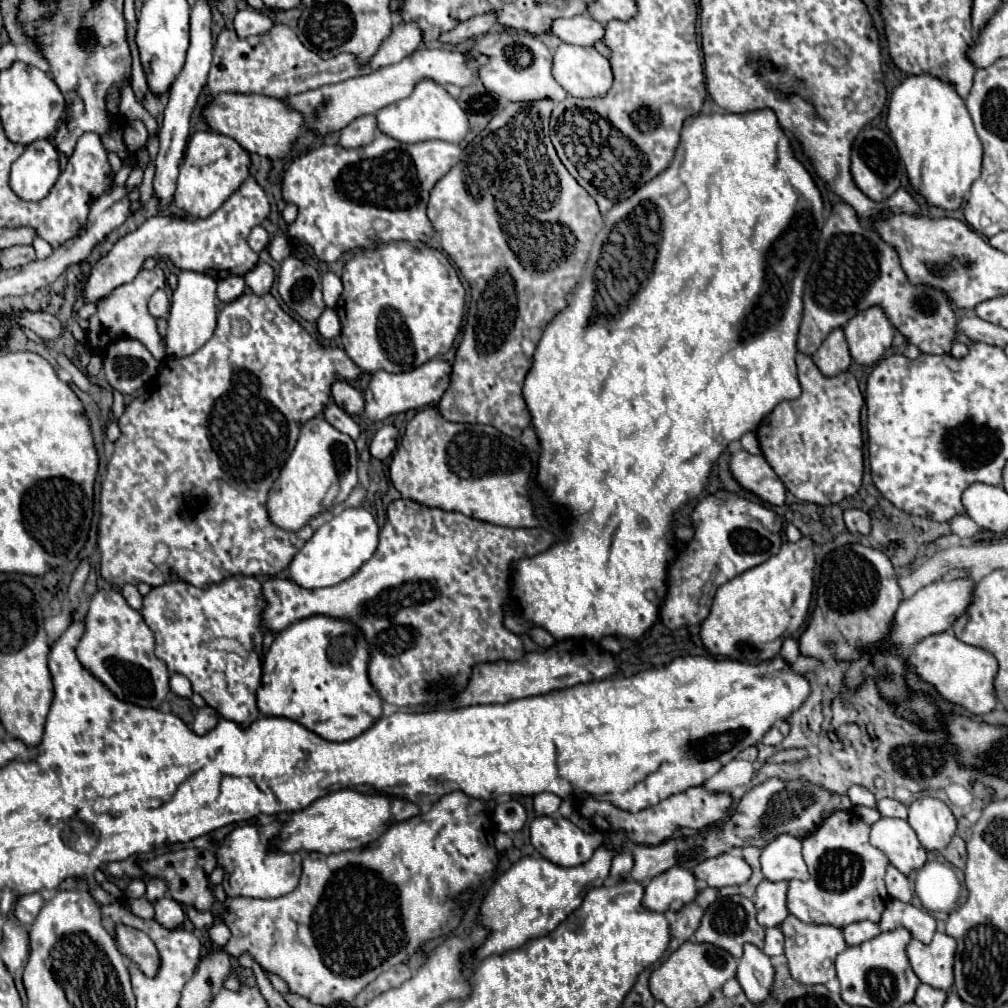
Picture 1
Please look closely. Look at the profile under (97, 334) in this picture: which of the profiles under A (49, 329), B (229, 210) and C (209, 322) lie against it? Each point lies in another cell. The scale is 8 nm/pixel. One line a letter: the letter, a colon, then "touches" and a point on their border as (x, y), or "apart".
A: apart
B: touches (122, 283)
C: touches (165, 344)

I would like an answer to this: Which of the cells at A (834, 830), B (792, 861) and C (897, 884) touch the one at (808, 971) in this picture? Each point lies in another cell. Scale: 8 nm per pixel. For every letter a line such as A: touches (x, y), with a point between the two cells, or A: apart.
A: touches (814, 923)
B: apart
C: apart

